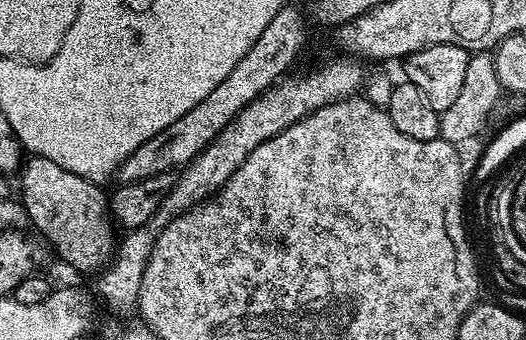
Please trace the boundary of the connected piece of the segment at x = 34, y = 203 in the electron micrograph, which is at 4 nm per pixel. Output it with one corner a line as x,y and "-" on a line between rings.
33,155
23,161
19,176
18,200
23,205
27,223
32,223
37,228
35,231
50,246
52,243
57,254
70,267
80,272
95,273
112,259
118,236
112,233
108,196
100,189
103,187
99,183
62,170
62,166
58,166
58,162
50,162
50,158

